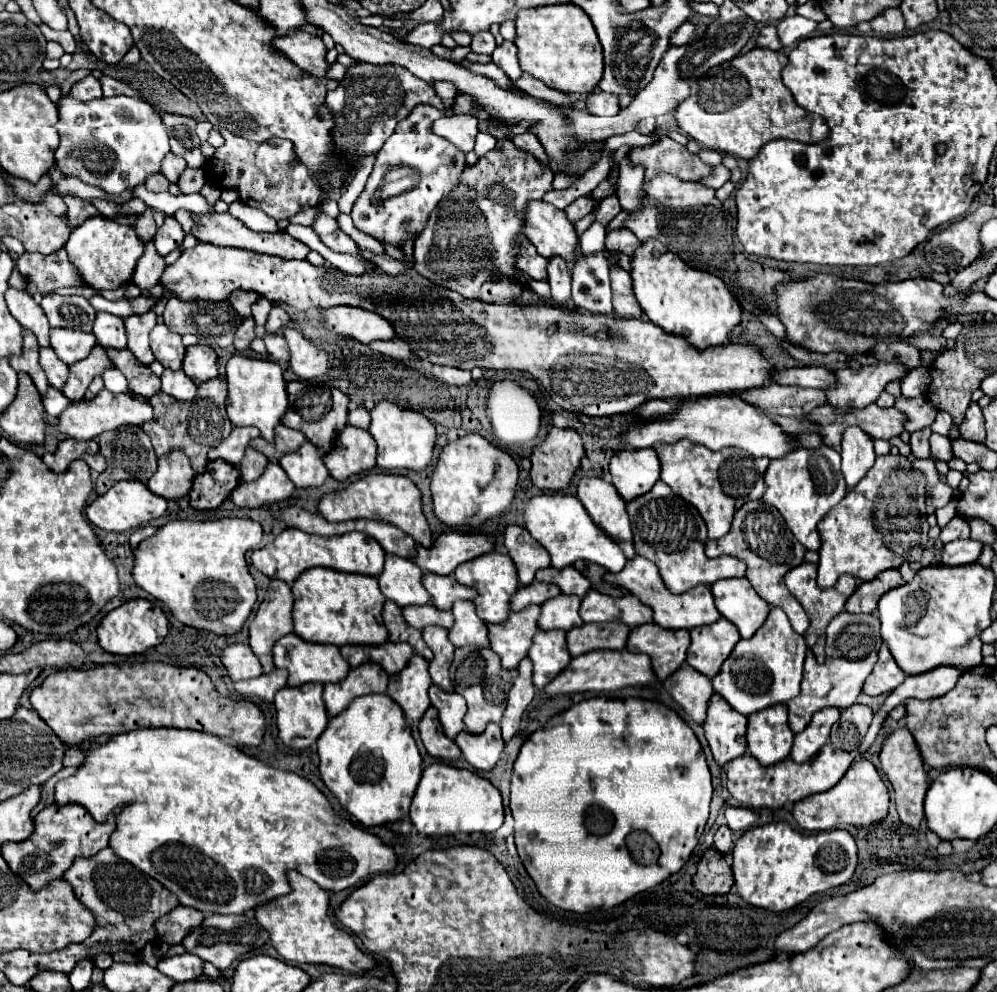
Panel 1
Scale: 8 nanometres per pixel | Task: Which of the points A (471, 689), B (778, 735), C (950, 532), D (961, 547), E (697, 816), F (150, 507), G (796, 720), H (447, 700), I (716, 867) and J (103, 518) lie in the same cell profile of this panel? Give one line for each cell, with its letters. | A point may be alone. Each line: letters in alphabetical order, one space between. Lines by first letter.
A
B
C
D
E
F J
G
H
I

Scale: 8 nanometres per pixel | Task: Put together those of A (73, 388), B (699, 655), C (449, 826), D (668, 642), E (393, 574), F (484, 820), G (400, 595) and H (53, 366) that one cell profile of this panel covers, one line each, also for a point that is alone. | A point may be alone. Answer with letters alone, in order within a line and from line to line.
A
B
C F
D
E G
H

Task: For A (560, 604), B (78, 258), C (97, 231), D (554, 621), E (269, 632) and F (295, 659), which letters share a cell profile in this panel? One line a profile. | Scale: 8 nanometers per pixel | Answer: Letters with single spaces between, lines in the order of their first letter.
A D
B C
E
F

